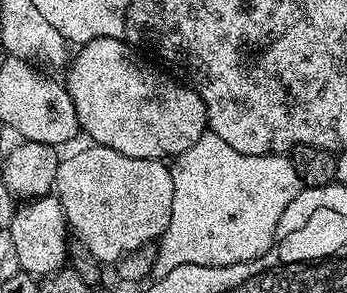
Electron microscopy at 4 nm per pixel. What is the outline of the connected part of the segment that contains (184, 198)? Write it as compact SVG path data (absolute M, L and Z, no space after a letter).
M205 132L198 144L186 148L171 163L174 180L174 204L170 224L156 246L156 263L152 274L163 276L179 266L233 266L258 260L276 241L276 229L282 212L301 192L300 177L291 157L283 154L250 156L234 152L222 136Z

